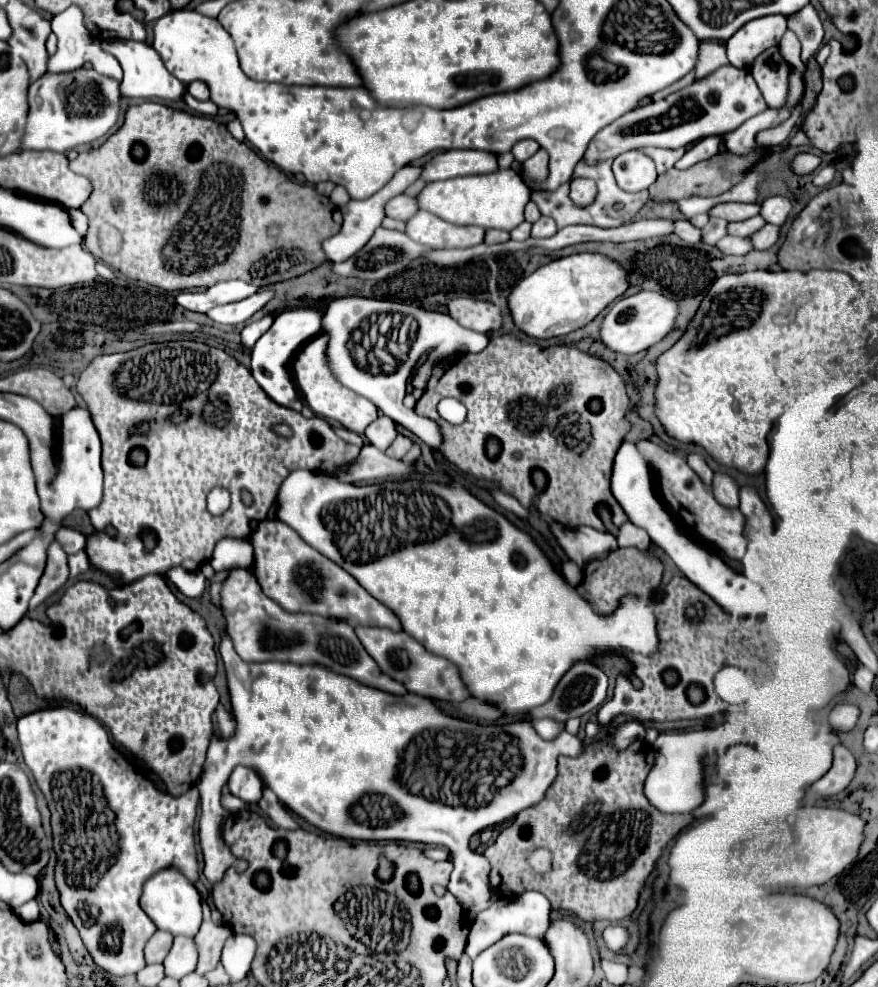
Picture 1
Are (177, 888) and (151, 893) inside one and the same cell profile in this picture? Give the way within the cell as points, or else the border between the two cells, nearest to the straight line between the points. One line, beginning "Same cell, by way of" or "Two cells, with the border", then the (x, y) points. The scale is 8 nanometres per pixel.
Same cell, by way of (165, 892)

